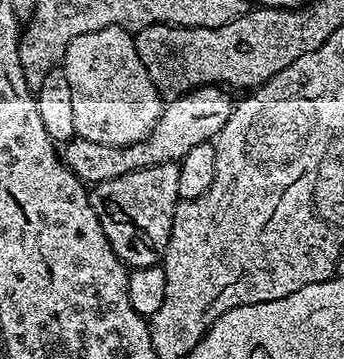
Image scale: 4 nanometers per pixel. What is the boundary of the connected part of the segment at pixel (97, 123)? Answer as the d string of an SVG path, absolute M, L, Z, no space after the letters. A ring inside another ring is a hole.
M105 27L92 33L80 33L80 37L68 45L64 70L72 89L72 125L77 138L96 141L100 145L127 147L147 139L154 132L156 121L162 116L164 100L156 85L152 85L152 77L148 77L148 69L144 69L140 53L136 53L131 32L123 27Z

